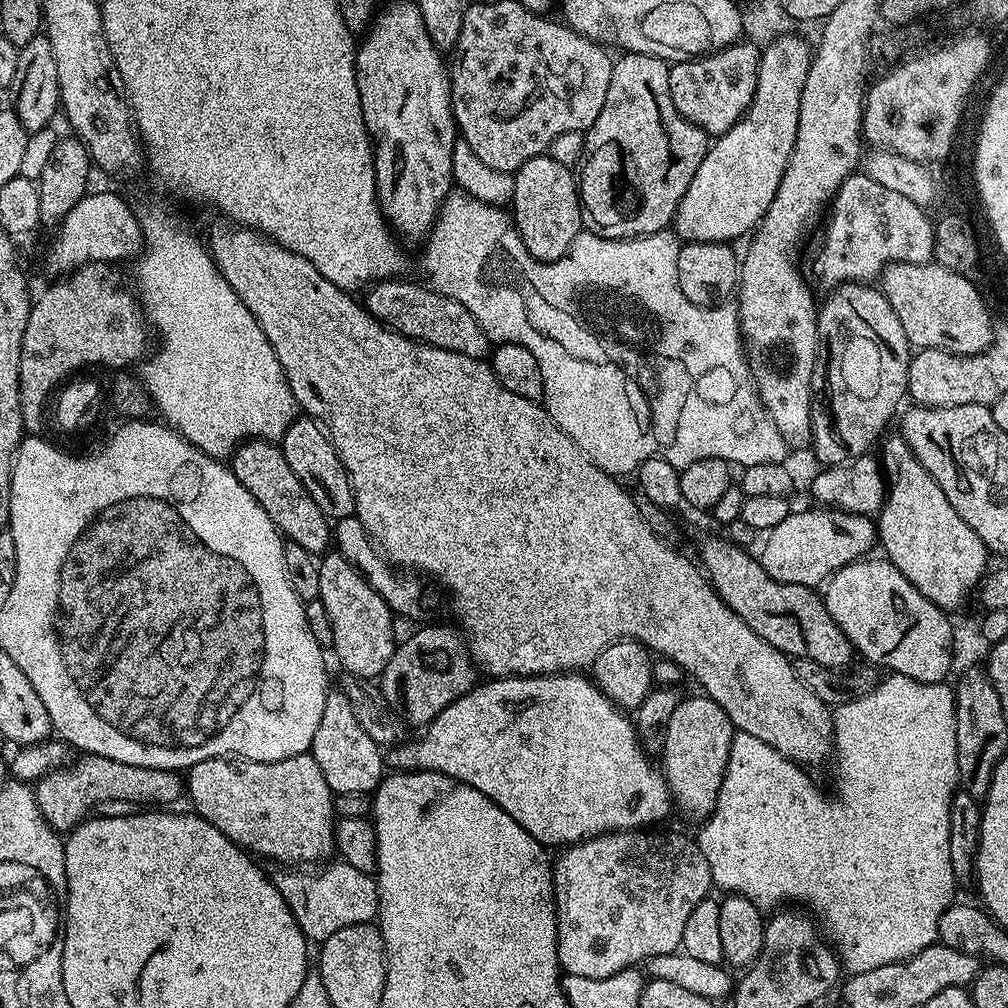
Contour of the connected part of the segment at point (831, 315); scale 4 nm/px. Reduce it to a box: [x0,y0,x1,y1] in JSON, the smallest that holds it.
[810,282,914,466]

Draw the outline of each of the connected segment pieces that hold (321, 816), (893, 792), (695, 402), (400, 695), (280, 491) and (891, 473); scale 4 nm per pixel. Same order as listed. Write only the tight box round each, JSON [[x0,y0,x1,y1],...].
[[186,754,338,866],[698,674,960,973],[420,191,790,478],[378,624,478,726],[230,440,330,554],[878,434,989,610]]

